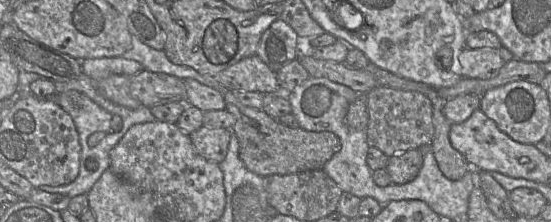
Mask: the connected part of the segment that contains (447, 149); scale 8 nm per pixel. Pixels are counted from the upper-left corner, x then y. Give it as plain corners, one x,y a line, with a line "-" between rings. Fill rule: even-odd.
431,99
433,106
434,135
430,144
438,167
443,175
452,181
457,181
470,170
471,166
464,156
453,148
449,139
450,121
443,113
443,105
447,100

